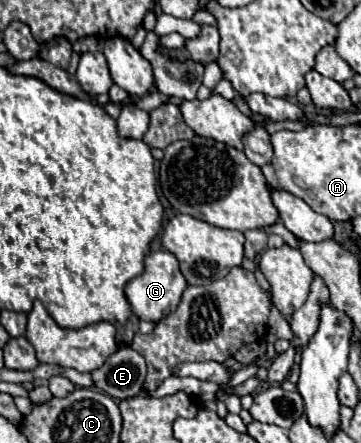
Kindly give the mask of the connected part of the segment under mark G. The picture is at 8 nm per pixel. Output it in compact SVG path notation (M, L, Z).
M160 249L160 251L146 255L144 265L146 265L144 273L134 277L132 281L128 281L126 297L128 297L128 303L132 305L132 311L140 319L156 323L156 321L164 319L166 315L170 315L178 307L182 291L188 287L188 283L178 267L178 259L174 255L170 255L170 251L166 251L166 249Z

